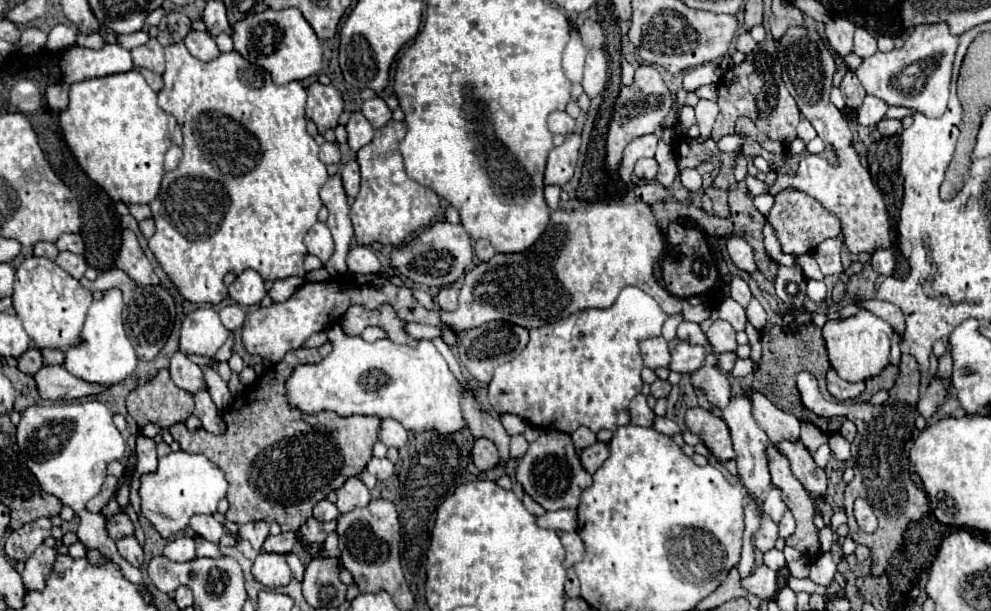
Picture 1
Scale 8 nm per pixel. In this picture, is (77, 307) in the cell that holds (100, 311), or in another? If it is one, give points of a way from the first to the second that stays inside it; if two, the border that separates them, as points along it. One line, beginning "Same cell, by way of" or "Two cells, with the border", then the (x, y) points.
Two cells, with the border (66, 353), (67, 350), (83, 343), (82, 331), (84, 323), (90, 305), (94, 300)

